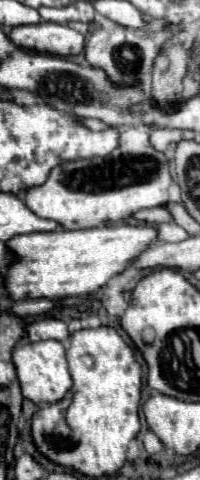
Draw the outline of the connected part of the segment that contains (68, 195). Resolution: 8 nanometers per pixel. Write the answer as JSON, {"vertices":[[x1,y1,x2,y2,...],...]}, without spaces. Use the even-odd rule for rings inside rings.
{"vertices":[[122,128,120,144,106,158,90,158,56,166,42,186,26,190,26,204,36,216,56,220,64,230,82,230,106,222,122,222,142,208,168,204,168,188,174,182,170,160,150,144,150,132]]}

